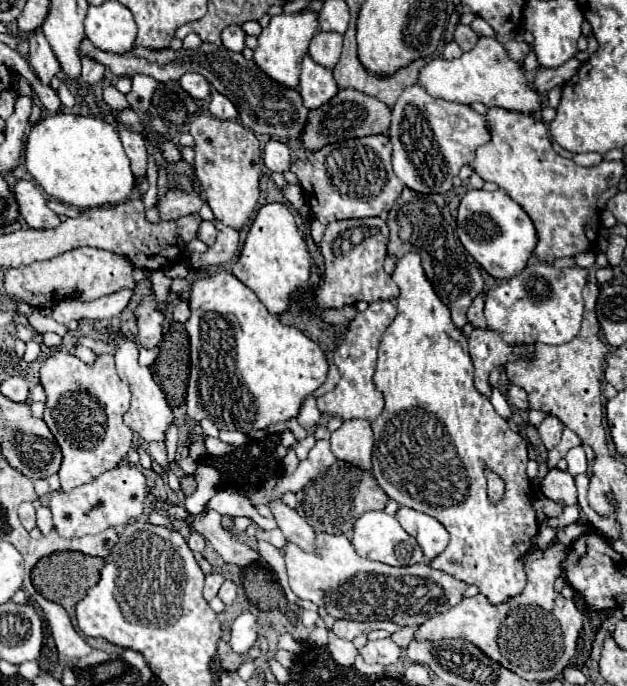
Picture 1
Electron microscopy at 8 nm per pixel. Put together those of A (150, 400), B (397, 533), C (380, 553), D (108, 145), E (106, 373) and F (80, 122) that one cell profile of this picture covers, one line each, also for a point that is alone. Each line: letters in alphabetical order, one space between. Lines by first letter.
A
B C
D F
E

